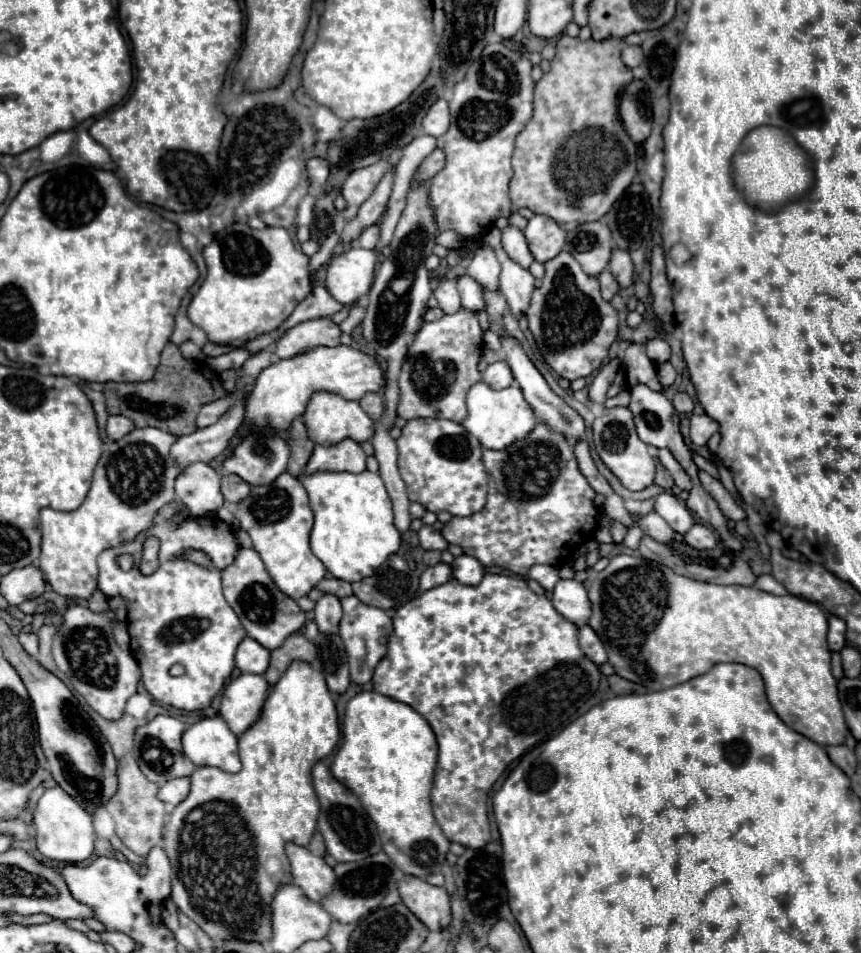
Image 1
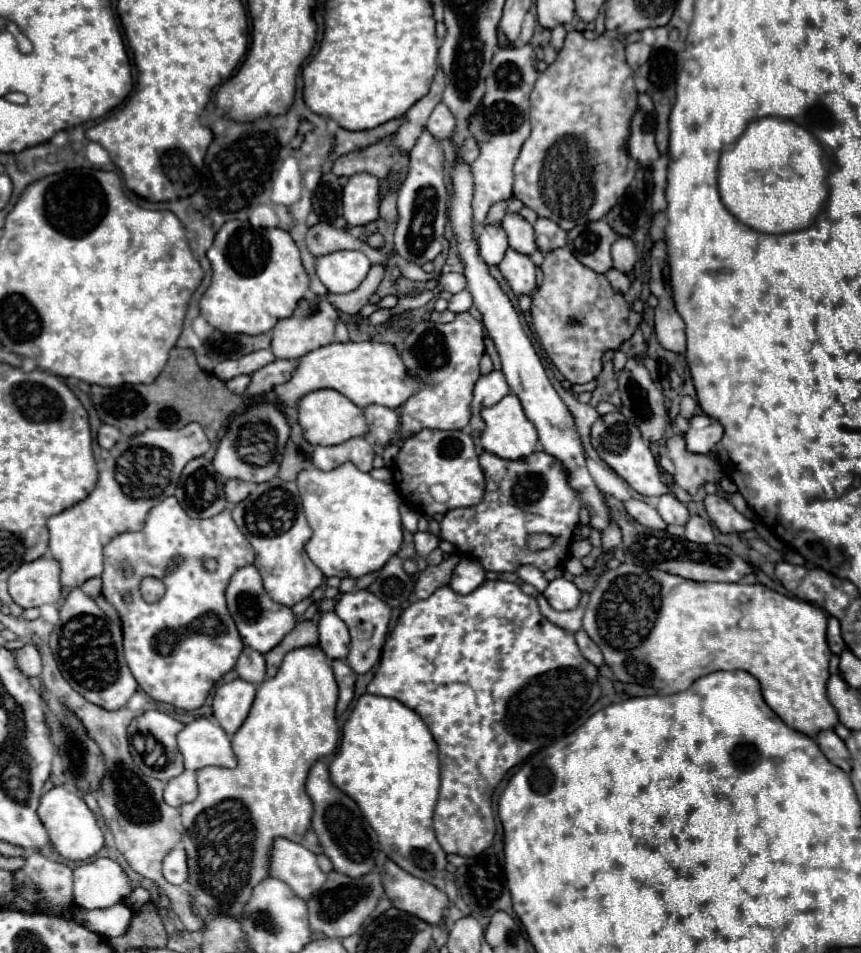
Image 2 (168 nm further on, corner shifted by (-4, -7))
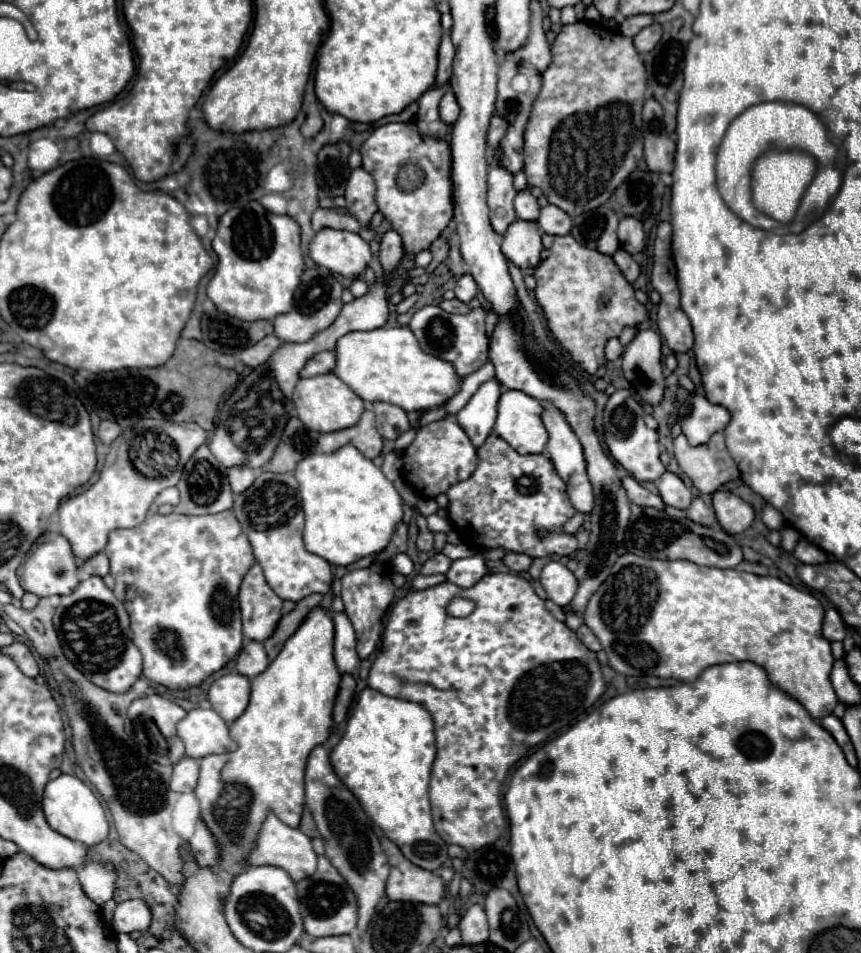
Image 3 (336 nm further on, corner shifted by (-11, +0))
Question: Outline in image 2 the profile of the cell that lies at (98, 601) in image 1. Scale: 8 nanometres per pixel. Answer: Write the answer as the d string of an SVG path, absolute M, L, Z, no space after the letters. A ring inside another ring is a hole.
M95 577L95 579L89 579L83 587L83 593L87 595L87 597L93 597L93 599L97 599L99 595L101 595L101 579L99 577Z

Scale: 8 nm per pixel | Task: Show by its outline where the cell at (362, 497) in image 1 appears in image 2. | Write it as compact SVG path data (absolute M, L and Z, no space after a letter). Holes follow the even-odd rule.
M343 463L331 471L309 467L297 475L297 487L303 499L305 517L313 529L305 549L309 559L325 577L363 577L379 571L385 561L397 555L403 543L399 517L399 491L391 483L373 479L353 463Z

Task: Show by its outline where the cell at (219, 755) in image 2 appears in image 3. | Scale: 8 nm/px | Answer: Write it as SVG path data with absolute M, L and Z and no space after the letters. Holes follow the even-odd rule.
M194 708L176 726L180 740L184 742L186 756L204 758L210 754L224 754L236 750L236 742L228 734L228 724L214 712Z

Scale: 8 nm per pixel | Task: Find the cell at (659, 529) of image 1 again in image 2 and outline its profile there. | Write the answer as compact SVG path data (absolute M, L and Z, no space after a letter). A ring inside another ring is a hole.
M629 499L629 501L625 501L625 509L635 521L639 521L641 525L645 525L649 529L657 529L657 531L665 531L667 529L667 523L661 519L657 509L653 509L651 505L647 505L643 501Z

